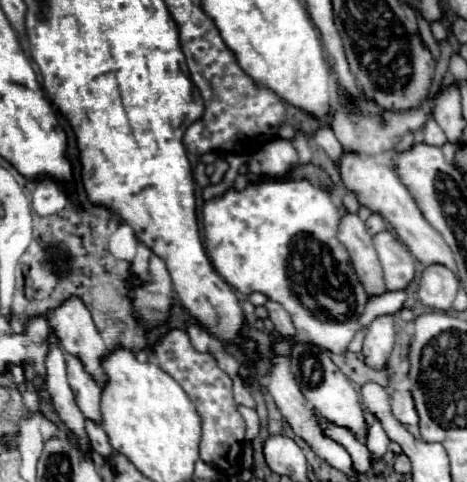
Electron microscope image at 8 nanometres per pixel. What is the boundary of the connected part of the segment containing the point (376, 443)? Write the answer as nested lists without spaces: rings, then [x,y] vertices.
[[[375,420],[373,426],[369,428],[369,436],[367,436],[367,448],[369,448],[371,456],[383,456],[387,452],[387,448],[389,448],[389,442],[391,440],[387,438],[383,426]]]

